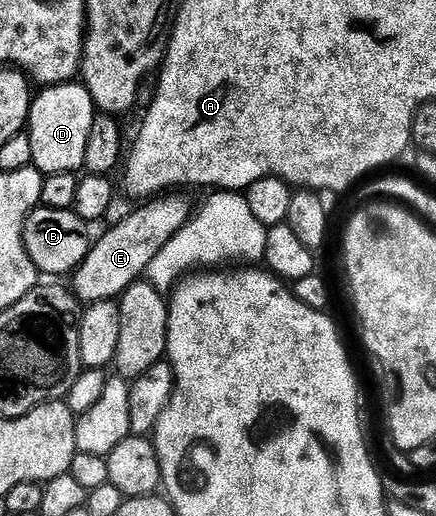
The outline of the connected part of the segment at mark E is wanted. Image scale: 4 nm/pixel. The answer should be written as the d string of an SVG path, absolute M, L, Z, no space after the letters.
M171 192L166 196L148 201L140 210L135 210L124 222L116 224L112 230L94 239L87 259L74 271L73 293L80 303L109 302L118 299L135 282L146 275L149 260L181 232L181 228L193 217L193 207L183 192Z

